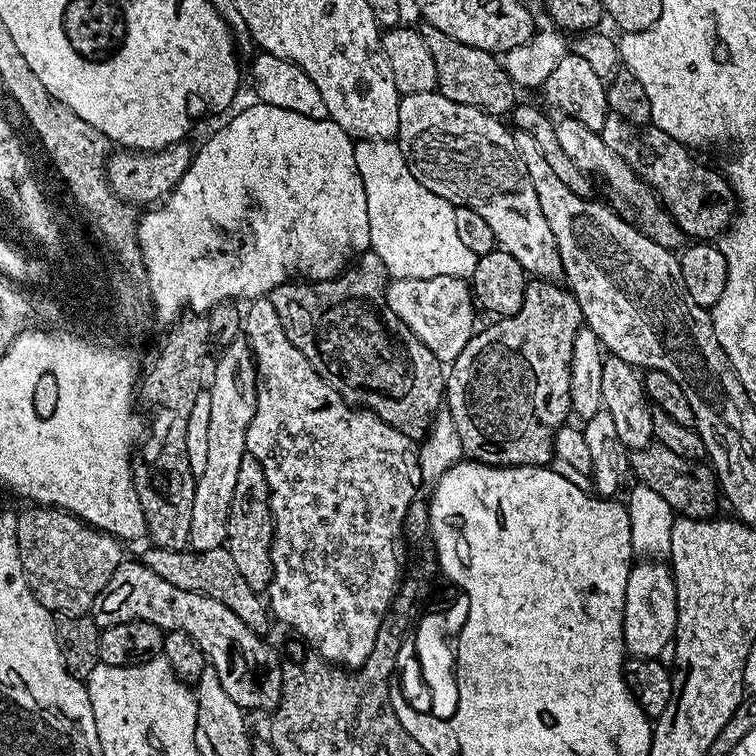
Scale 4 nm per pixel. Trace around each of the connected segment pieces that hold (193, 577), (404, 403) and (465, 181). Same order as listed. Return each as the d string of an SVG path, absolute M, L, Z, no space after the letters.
M148 546L142 555L143 564L158 578L166 578L170 586L178 586L182 590L191 592L201 592L210 598L218 598L222 606L230 606L242 622L246 622L254 631L264 634L267 633L268 620L270 621L270 612L262 599L261 593L255 592L250 586L246 586L246 578L238 571L238 565L235 564L234 558L230 558L227 547L206 550L205 552L193 552L185 550L166 550L155 546Z
M369 250L332 280L279 284L270 293L270 299L274 310L278 310L282 326L288 331L290 342L302 350L316 373L336 389L347 404L374 413L413 442L420 442L428 435L432 421L445 403L446 376L440 360L434 358L423 342L388 309L386 289L389 283L382 258Z
M438 91L410 92L401 95L398 130L394 139L406 158L406 166L410 166L410 174L414 174L414 178L418 178L418 182L422 182L426 190L434 190L434 194L446 198L451 204L469 208L474 210L474 214L479 214L490 226L490 230L494 230L497 245L518 258L529 277L559 281L562 273L558 242L554 242L550 222L546 222L546 214L542 214L538 190L534 190L534 182L530 182L526 162L522 162L522 154L518 154L515 135L506 124L504 129L503 123L505 124L503 119L490 116L482 109L452 102Z

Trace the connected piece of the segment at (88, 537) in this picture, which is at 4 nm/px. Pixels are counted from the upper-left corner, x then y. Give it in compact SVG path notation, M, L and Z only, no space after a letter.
M28 506L24 513L21 511L16 518L16 537L18 538L18 550L22 558L24 577L34 594L34 598L38 598L38 602L42 606L46 606L49 612L60 616L82 616L91 613L94 598L98 598L98 594L102 594L102 586L106 586L106 582L110 582L110 574L114 574L114 570L118 570L118 566L123 564L126 559L126 553L120 549L123 548L121 541L117 540L115 536L110 536L106 532L99 532L97 528L89 528L77 516L72 516L69 512L62 512L54 506Z

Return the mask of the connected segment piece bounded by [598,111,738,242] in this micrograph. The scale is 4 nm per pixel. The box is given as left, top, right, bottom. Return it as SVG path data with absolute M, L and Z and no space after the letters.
M609 111L598 135L618 158L622 158L622 162L629 164L647 182L685 237L696 242L712 242L728 231L737 215L738 205L727 175L699 164L691 156L689 145L670 138L666 130L653 123L636 125L614 111Z

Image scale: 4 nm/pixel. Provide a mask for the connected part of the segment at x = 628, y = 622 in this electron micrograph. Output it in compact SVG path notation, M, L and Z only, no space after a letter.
M636 562L626 582L624 651L634 660L655 660L673 643L676 634L676 587L671 567L664 562Z

